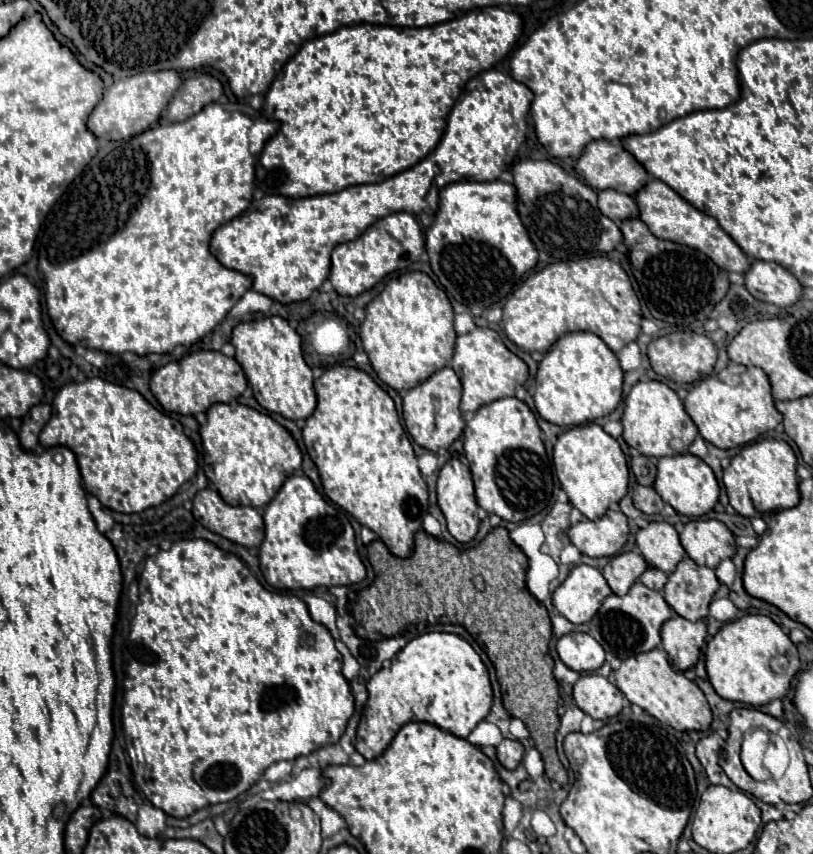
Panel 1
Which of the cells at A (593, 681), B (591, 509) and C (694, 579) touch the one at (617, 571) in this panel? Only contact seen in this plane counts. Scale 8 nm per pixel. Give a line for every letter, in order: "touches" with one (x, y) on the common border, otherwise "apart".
A: apart
B: apart
C: apart

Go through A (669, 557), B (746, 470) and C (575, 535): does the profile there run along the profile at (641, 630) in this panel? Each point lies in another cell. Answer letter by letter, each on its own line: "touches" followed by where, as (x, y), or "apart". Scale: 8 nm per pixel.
A: apart
B: apart
C: apart

